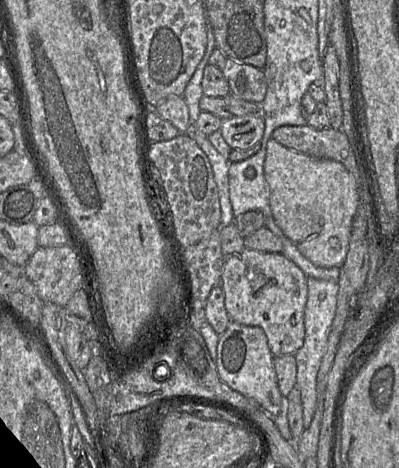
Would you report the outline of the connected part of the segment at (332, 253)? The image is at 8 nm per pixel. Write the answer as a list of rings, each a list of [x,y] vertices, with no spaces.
[[[270,138],[266,145],[264,177],[269,187],[272,215],[283,233],[315,266],[341,267],[348,252],[352,223],[359,206],[357,182],[344,165],[333,159],[315,158],[294,151]]]

